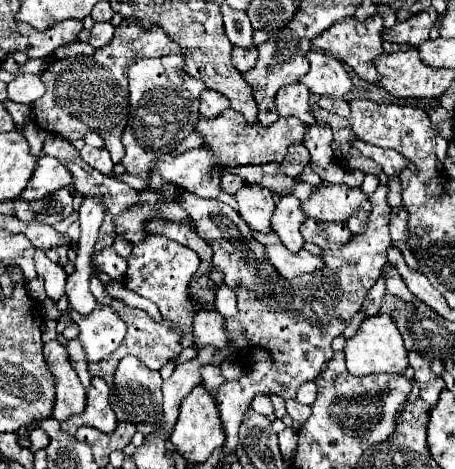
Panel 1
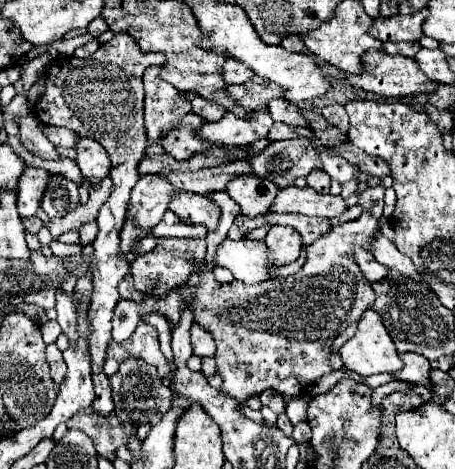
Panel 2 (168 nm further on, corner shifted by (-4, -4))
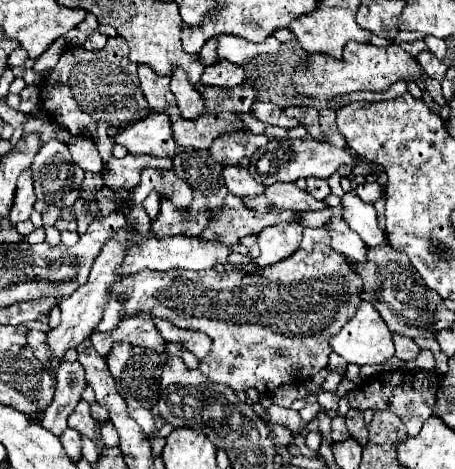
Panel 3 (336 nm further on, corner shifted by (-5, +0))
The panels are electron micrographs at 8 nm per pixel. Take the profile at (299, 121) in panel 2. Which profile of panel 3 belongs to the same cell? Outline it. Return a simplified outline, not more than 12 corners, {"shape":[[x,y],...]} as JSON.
{"shape":[[252,103],[252,115],[274,127],[292,129],[296,119],[274,103]]}

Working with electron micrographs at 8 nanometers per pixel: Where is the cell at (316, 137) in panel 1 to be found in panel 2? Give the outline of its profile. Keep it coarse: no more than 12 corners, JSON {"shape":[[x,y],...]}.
{"shape":[[323,169],[307,175],[307,185],[327,193],[331,177]]}

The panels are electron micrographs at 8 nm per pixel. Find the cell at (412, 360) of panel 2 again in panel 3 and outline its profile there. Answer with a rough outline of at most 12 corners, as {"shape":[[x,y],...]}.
{"shape":[[394,335],[396,357],[414,359],[420,347],[404,335]]}

